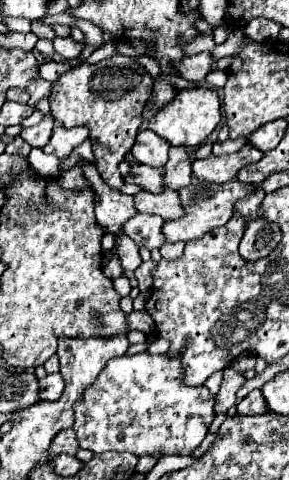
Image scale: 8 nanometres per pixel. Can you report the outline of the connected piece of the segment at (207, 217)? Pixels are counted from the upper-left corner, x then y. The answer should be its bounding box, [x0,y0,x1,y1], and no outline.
[163,178,253,242]

